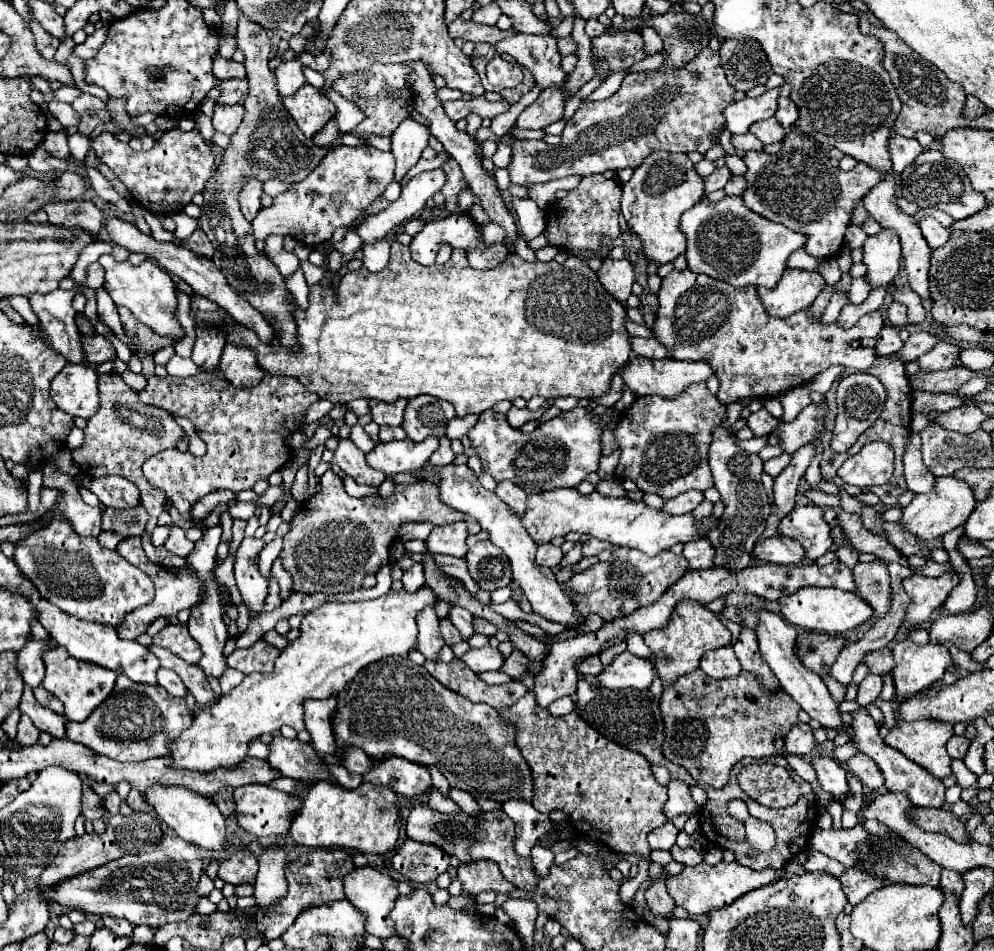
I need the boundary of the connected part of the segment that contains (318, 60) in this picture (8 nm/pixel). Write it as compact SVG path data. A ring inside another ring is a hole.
M326 49L323 56L324 57L312 57L310 53L305 51L304 53L302 53L302 55L300 55L300 61L302 61L302 63L304 63L304 65L306 65L307 67L310 67L311 69L323 75L330 66L330 61L332 58L330 49Z

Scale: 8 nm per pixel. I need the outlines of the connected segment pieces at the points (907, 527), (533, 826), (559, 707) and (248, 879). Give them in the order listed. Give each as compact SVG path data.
M938 477L936 485L930 493L916 495L914 501L902 509L902 519L898 523L904 531L912 533L914 537L918 537L922 541L932 541L936 537L942 537L944 533L952 531L954 527L966 523L966 519L970 517L974 507L976 507L974 493L972 493L972 489L968 489L968 485L964 481L958 481L956 477Z
M510 799L502 803L502 809L516 823L516 853L522 857L528 857L532 845L546 835L546 831L552 831L548 815L538 813L524 799Z
M560 697L548 705L550 715L568 715L572 713L572 709L574 709L574 703L570 697Z
M242 847L236 853L230 853L226 859L220 861L218 867L218 877L230 885L254 883L256 873L258 873L256 857L250 857L250 849L246 847Z

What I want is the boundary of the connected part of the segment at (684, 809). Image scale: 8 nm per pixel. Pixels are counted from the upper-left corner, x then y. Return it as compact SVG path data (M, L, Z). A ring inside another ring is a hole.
M670 781L668 785L668 801L664 805L664 815L672 821L678 815L696 815L698 805L690 795L690 787L682 781Z

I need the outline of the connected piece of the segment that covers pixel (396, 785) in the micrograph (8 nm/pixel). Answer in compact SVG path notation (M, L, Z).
M382 757L380 761L374 761L372 773L364 773L364 781L386 785L404 797L422 795L432 787L428 769L412 761L404 761L404 757L388 757L388 761Z

